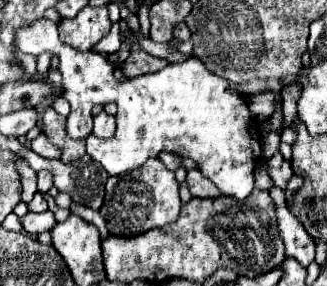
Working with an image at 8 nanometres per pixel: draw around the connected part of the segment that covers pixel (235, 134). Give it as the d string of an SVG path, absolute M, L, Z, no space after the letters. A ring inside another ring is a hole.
M38 20L38 24L30 24L30 26L22 28L22 32L18 32L18 48L24 54L30 54L30 52L58 54L60 72L64 76L64 82L62 82L64 98L70 104L66 130L74 138L86 138L88 136L86 146L88 146L90 158L100 162L110 176L120 176L124 172L136 170L148 158L156 158L160 152L172 152L172 154L178 154L182 158L192 158L194 162L198 162L204 176L214 180L214 184L220 188L222 194L236 198L236 200L244 200L252 194L252 190L254 190L254 174L252 172L254 172L256 160L260 158L262 150L260 150L258 122L252 118L252 114L248 110L248 98L250 96L238 92L228 80L208 72L206 64L200 58L192 56L184 62L168 64L160 72L144 74L144 76L136 76L136 78L120 82L112 74L112 64L102 54L80 52L80 50L64 44L58 38L58 26L52 20ZM104 102L118 104L118 112L116 112L116 124L118 126L116 126L114 138L98 138L98 136L91 134L93 116L91 113L91 117L89 117L90 110L95 105L104 104Z

